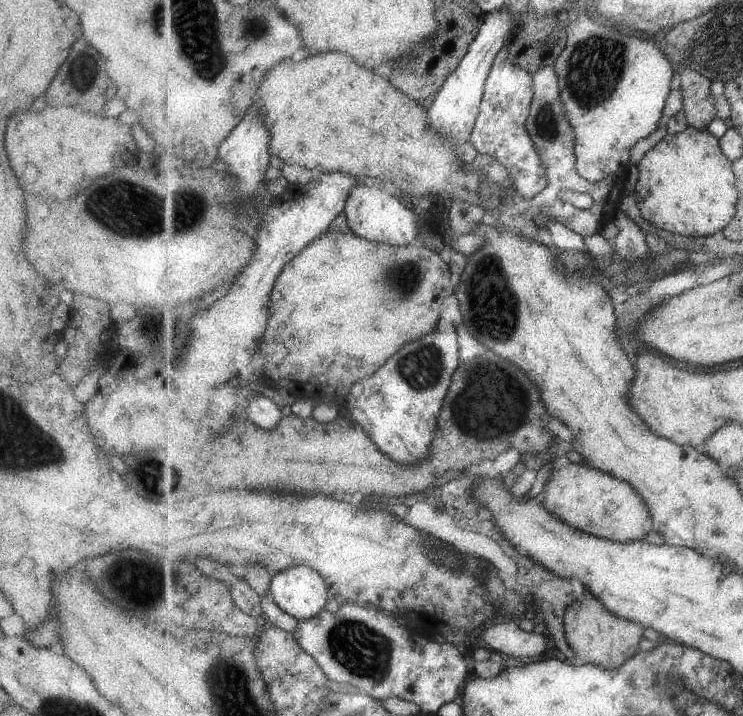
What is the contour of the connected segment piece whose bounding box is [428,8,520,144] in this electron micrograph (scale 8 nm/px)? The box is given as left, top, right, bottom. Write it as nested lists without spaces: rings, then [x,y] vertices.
[[[509,8],[485,13],[485,22],[479,28],[480,32],[476,35],[475,40],[469,45],[468,53],[463,57],[451,78],[445,82],[445,86],[437,92],[428,109],[430,126],[439,132],[441,138],[455,140],[458,144],[470,140],[480,113],[483,92],[485,92],[485,80],[487,80],[494,61],[502,55],[519,16]]]

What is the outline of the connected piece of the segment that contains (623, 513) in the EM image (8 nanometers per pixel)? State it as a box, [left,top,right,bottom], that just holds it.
[541,460,651,544]

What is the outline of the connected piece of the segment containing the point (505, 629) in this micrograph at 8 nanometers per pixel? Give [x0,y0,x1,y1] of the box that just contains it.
[481,622,547,658]

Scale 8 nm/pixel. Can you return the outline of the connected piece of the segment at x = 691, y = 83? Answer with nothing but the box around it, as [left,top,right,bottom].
[677,70,719,130]

